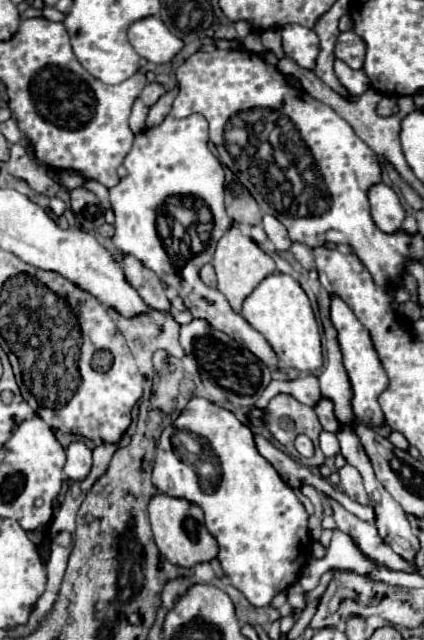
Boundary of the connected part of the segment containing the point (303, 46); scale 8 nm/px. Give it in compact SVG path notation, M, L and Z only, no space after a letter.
M288 24L282 28L282 48L300 68L312 70L320 52L320 40L314 30L300 24Z

